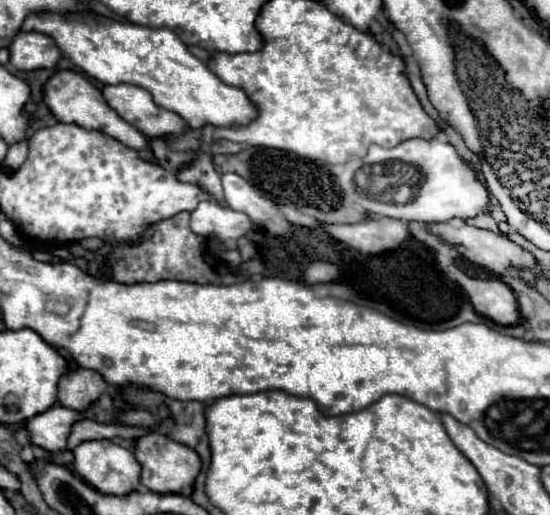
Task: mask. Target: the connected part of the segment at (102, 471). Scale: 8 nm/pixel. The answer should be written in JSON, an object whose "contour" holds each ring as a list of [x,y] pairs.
{"contour":[[[91,440],[79,444],[75,450],[75,472],[93,488],[97,488],[103,494],[113,494],[113,496],[125,496],[137,490],[139,486],[139,476],[141,476],[141,464],[137,464],[137,458],[133,456],[131,450],[113,444],[111,440]]]}

